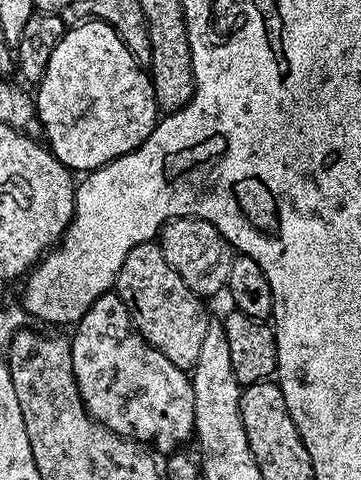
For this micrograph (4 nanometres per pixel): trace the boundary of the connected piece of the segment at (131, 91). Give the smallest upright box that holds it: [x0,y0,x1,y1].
[34,20,158,174]

